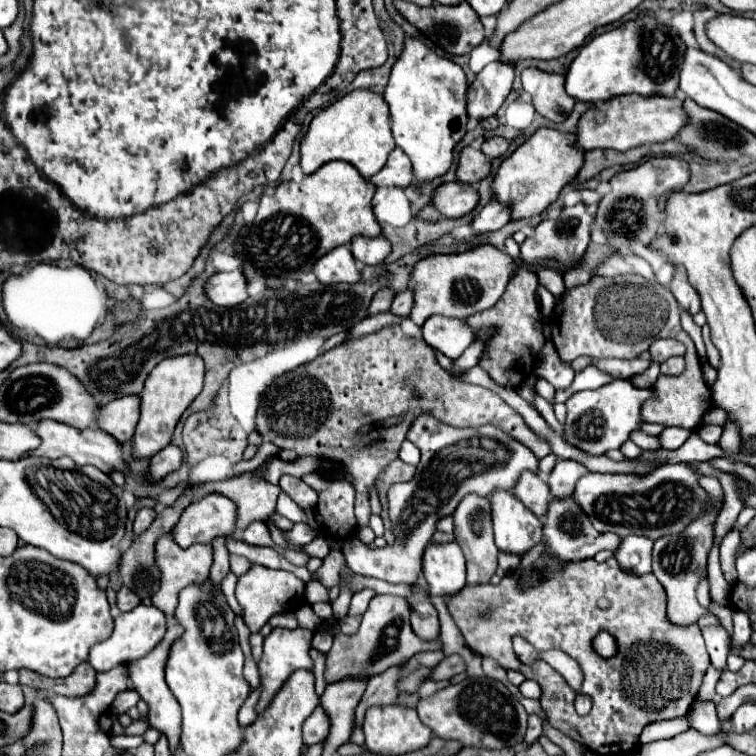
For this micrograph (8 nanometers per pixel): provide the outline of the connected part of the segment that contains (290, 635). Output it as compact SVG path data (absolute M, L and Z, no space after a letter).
M273 629L269 637L265 637L265 647L263 647L263 657L261 657L261 697L255 705L255 711L261 713L267 705L269 699L273 699L273 695L281 689L281 683L285 683L285 679L297 671L297 669L313 669L313 661L309 657L309 649L311 649L311 637L313 631L307 629Z

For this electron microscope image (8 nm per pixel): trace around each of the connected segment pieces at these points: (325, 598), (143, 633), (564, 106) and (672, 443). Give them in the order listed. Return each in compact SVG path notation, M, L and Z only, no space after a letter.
M309 581L307 583L307 589L305 589L305 597L309 603L317 603L317 601L323 601L323 603L329 603L329 595L327 595L327 589L317 583L317 581Z
M121 587L117 591L117 607L123 613L115 619L115 629L111 637L93 645L89 651L89 665L95 671L109 671L117 665L127 665L133 659L139 659L141 655L149 653L161 641L161 635L165 635L165 615L161 615L161 611L153 605L143 605L143 603L139 605L139 603L141 601L137 601L137 595L133 595L133 591L129 591L127 587Z
M525 69L523 89L531 95L535 111L553 123L561 123L573 111L575 101L565 95L565 77L555 73L545 73L539 69Z
M667 427L661 435L659 435L659 439L661 439L661 445L665 447L665 449L669 449L669 451L673 451L673 449L679 449L687 439L689 439L689 435L691 435L693 431L688 431L687 429L681 429L681 427Z

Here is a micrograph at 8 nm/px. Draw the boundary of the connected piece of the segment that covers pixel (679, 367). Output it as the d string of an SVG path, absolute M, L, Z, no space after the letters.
M683 357L667 359L667 361L661 365L661 373L665 373L665 375L681 375L683 369L685 369L685 359L683 359Z

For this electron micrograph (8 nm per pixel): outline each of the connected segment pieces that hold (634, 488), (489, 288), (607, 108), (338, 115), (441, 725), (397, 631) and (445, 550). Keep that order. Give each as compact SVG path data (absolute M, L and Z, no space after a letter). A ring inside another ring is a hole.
M687 463L661 465L645 477L587 473L577 481L573 499L597 531L613 531L621 537L645 535L659 539L681 533L705 507L705 491L701 491L697 481L697 471Z
M479 245L473 251L457 253L457 255L429 255L421 259L411 273L413 285L413 311L411 319L415 325L423 325L431 315L445 315L445 317L459 317L467 319L477 311L485 311L493 307L499 297L503 295L509 279L517 273L519 267L525 267L537 273L537 265L525 263L521 257L511 257L505 251L493 245Z
M621 95L613 97L605 103L593 105L579 121L575 133L577 133L577 145L581 145L585 151L591 149L615 149L615 151L627 151L637 145L645 143L661 143L667 139L675 139L687 123L687 113L683 111L683 97L663 97L663 95Z
M355 89L355 91L347 93L343 99L335 101L327 109L323 109L311 121L309 131L301 141L301 161L299 161L299 165L301 165L301 171L305 175L311 175L321 165L325 165L329 161L335 161L335 159L341 159L341 161L347 161L353 167L357 167L359 173L365 179L369 179L371 175L375 175L377 171L383 169L383 165L387 163L387 157L393 149L395 149L395 143L393 143L393 135L391 135L391 127L389 127L389 107L383 99L383 93L375 93L373 89Z
M467 677L457 685L449 685L431 697L425 697L417 703L419 719L431 727L431 731L441 739L461 741L465 747L515 747L523 745L527 729L527 711L523 705L509 693L509 689L495 679L485 677Z
M375 595L363 615L361 627L355 635L339 633L333 639L333 647L327 653L325 665L325 683L337 683L345 679L371 679L391 665L399 665L401 659L409 659L419 651L437 649L439 643L429 643L419 639L409 623L411 607L403 597L391 595Z
M455 541L427 545L423 553L423 577L431 595L457 595L465 587L465 557L461 547Z

